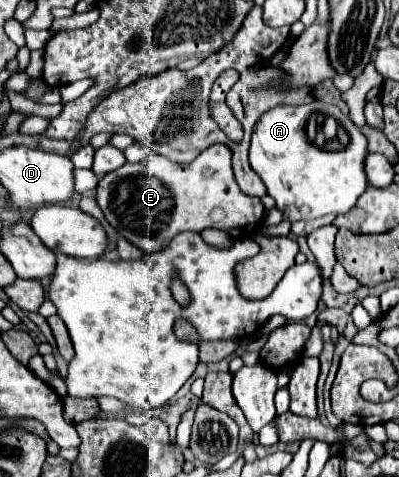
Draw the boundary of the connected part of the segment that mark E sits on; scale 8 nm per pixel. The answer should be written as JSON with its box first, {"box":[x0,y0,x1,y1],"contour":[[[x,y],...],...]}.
{"box":[95,143,265,255],"contour":[[[215,143],[207,147],[197,159],[185,165],[177,165],[159,153],[149,153],[147,159],[143,159],[141,163],[135,163],[135,165],[125,163],[121,169],[101,177],[95,189],[95,199],[105,213],[105,219],[127,241],[131,241],[133,245],[139,245],[147,255],[157,253],[157,249],[165,247],[171,241],[171,237],[175,237],[181,231],[199,233],[201,229],[207,229],[207,227],[215,227],[227,233],[233,233],[243,227],[247,227],[247,231],[255,231],[261,223],[261,217],[263,217],[261,213],[265,211],[265,207],[259,197],[249,197],[239,189],[231,169],[231,157],[233,153],[223,143]]]}

